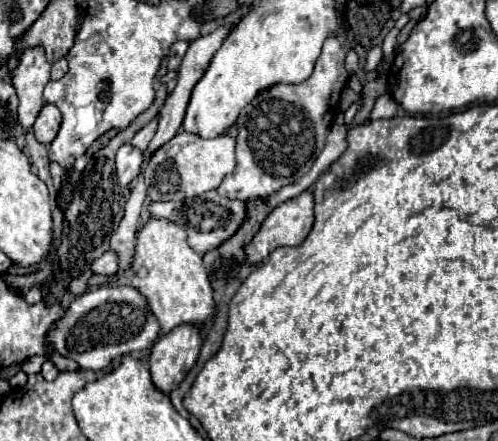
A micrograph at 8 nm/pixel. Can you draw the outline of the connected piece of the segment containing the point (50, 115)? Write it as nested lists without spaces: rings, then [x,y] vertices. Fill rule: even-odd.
[[[51,103],[43,105],[43,109],[39,111],[37,121],[33,125],[37,141],[49,145],[55,139],[55,133],[59,131],[59,125],[61,125],[61,113],[59,113],[59,109],[55,105],[51,105]]]

